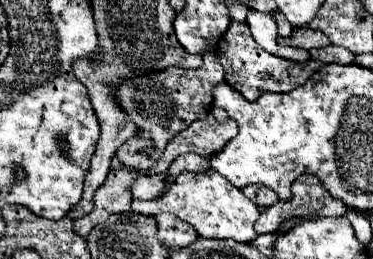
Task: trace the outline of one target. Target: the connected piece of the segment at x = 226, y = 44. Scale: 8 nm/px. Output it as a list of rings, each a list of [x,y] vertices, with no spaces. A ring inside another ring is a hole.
[[[231,22],[229,30],[221,36],[215,50],[221,66],[225,68],[225,82],[233,86],[237,92],[241,92],[249,102],[255,102],[263,92],[289,92],[301,86],[313,72],[317,72],[325,64],[331,64],[331,62],[351,64],[355,60],[355,56],[347,48],[339,48],[333,44],[319,48],[315,52],[309,52],[311,60],[305,64],[283,60],[277,56],[257,56],[257,50],[259,50],[259,44],[251,38],[249,26],[245,22]]]

